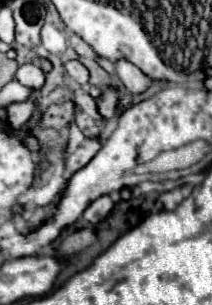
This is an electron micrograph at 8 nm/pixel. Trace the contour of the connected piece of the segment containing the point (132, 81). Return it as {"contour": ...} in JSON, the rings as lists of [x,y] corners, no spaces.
{"contour":[[[126,60],[116,62],[116,74],[130,94],[142,94],[152,84],[150,76],[146,76],[138,66],[134,66],[132,62],[126,62]]]}

